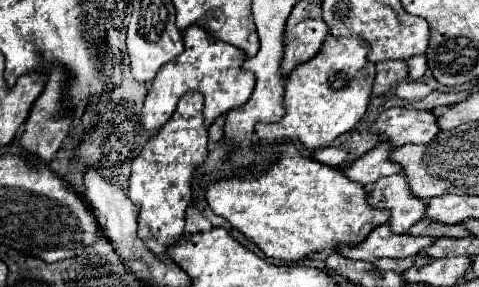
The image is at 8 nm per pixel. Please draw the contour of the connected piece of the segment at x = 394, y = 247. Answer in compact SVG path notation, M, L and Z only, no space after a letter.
M389 224L385 226L377 226L363 242L359 242L357 246L339 246L335 248L335 252L339 252L345 258L351 260L373 260L373 258L409 258L415 256L417 250L427 248L429 244L433 244L435 240L429 238L415 238L409 234L401 234L401 236L393 236L393 232L389 232Z

